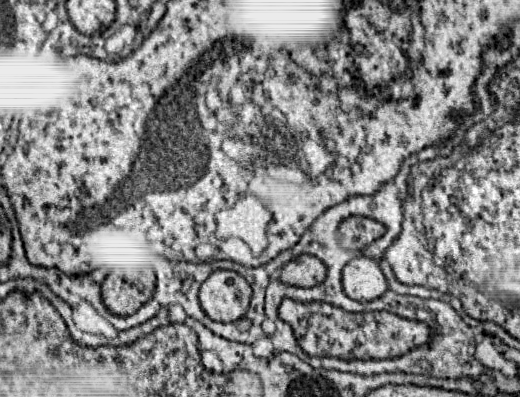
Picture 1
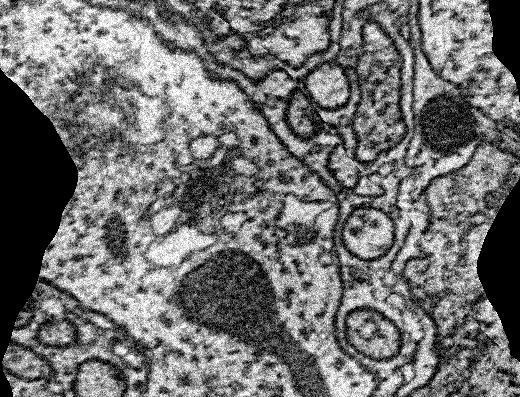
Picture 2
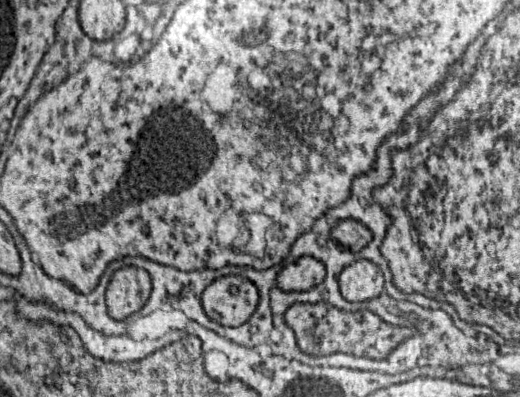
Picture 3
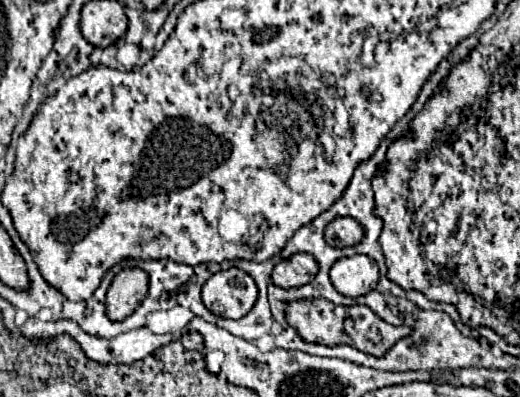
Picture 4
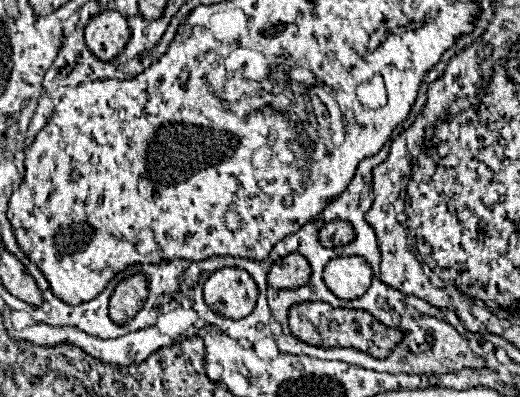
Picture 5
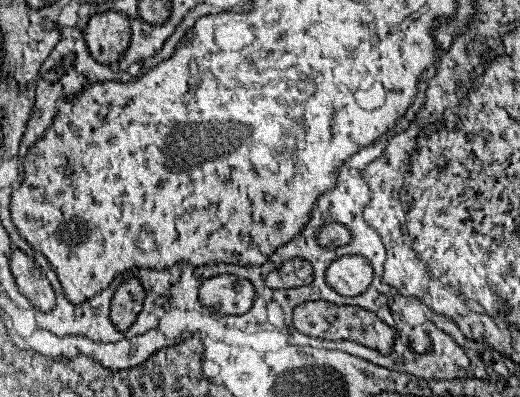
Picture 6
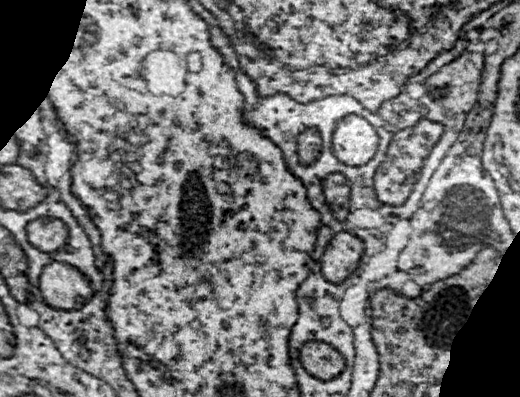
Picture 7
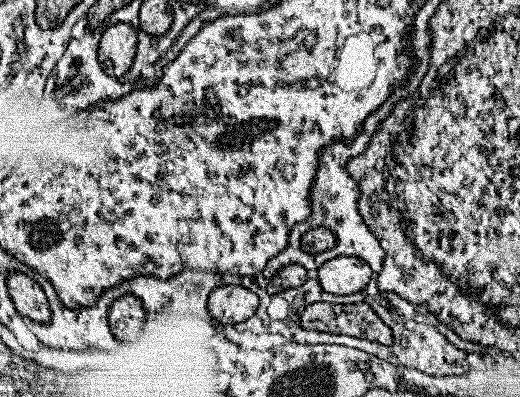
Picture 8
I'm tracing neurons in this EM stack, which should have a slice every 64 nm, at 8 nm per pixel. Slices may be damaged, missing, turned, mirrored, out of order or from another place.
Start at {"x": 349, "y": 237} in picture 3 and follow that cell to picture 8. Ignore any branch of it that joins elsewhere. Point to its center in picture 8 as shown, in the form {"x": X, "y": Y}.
{"x": 317, "y": 241}

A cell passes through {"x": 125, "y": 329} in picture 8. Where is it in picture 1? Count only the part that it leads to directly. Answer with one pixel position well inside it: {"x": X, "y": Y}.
{"x": 129, "y": 287}

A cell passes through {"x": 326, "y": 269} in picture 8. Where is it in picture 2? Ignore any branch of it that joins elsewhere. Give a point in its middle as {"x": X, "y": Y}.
{"x": 328, "y": 86}

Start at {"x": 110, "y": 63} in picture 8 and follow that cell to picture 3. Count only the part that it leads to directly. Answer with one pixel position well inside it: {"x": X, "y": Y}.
{"x": 102, "y": 16}

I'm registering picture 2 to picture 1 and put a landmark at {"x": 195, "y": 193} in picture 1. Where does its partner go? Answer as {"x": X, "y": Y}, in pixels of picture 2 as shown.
{"x": 270, "y": 269}

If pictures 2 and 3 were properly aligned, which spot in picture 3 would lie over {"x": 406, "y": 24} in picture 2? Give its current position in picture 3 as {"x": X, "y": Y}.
{"x": 416, "y": 367}

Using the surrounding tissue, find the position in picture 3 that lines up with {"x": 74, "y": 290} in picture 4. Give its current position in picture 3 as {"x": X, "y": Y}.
{"x": 76, "y": 287}

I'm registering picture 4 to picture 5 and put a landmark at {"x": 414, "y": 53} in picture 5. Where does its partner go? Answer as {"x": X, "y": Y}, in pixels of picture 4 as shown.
{"x": 415, "y": 52}

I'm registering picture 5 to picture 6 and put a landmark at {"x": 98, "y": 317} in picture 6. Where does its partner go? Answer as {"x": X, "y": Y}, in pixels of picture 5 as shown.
{"x": 96, "y": 316}

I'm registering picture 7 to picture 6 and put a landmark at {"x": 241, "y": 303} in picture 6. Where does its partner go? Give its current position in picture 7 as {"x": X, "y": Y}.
{"x": 354, "y": 246}

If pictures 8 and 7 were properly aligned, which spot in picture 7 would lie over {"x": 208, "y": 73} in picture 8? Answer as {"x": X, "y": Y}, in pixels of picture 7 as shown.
{"x": 126, "y": 204}

